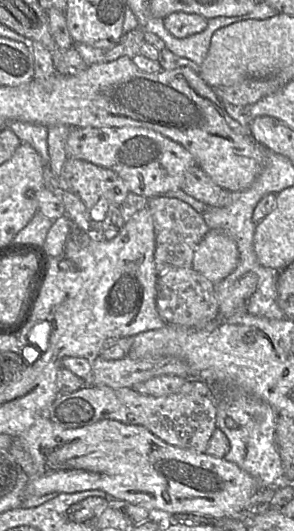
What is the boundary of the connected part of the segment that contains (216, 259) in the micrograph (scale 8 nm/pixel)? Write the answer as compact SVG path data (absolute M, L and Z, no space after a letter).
M209 230L194 250L191 268L215 284L233 272L238 263L236 242L221 230Z

